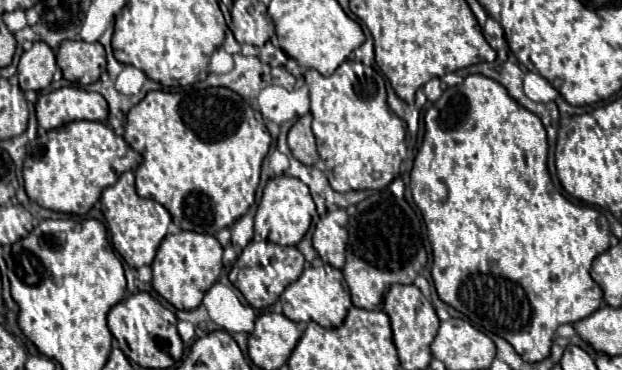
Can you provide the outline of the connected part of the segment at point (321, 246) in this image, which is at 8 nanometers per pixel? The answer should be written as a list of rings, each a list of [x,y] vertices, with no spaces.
[[[334,210],[324,214],[314,230],[314,250],[320,254],[324,264],[330,264],[334,268],[344,266],[348,232],[342,224],[348,224],[346,210]]]

